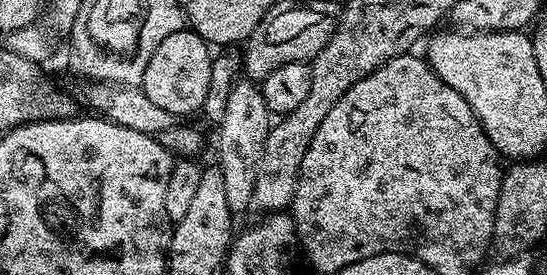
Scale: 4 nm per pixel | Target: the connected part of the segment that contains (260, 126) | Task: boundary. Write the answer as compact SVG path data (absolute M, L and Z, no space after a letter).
M247 78L237 80L235 86L230 90L230 98L226 98L226 114L222 114L218 122L220 133L216 136L216 148L220 151L218 167L222 170L222 183L226 185L228 205L233 214L249 211L250 200L254 193L254 182L258 182L258 165L262 162L262 150L266 146L266 138L273 123L273 113L269 112L259 87Z

